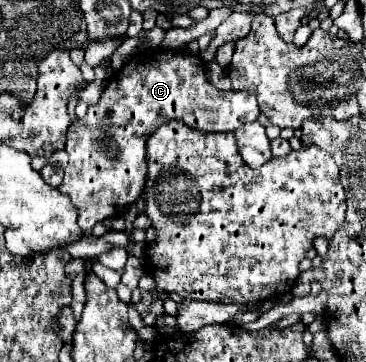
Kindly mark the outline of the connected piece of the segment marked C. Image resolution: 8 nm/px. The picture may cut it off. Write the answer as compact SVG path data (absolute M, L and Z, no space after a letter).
M159 49L141 52L138 57L140 62L130 62L130 66L123 66L122 70L113 73L112 80L102 92L102 100L88 108L82 120L74 120L66 134L64 150L68 152L70 160L58 190L66 194L78 208L78 226L86 236L92 234L94 224L104 222L108 216L120 214L126 210L126 206L134 204L142 196L146 184L146 140L156 132L158 126L182 118L188 126L194 126L202 132L234 132L242 124L254 122L260 114L254 94L248 94L246 90L222 92L214 88L204 74L202 60L196 56L186 55L180 50Z

